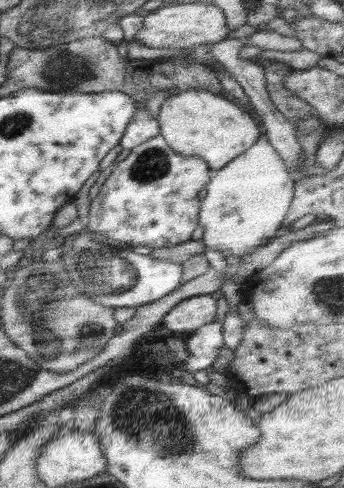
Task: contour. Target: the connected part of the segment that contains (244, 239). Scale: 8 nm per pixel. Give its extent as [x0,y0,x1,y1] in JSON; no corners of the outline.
[199,132,295,265]

